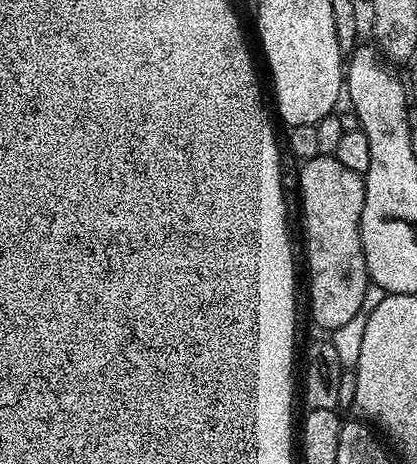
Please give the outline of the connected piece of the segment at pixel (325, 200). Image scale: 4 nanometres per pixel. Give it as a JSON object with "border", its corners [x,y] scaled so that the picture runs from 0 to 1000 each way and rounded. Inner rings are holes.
{"border":[[[767,334],[724,349],[717,362],[717,442],[727,448],[727,519],[736,526],[736,588],[746,595],[746,683],[782,713],[847,688],[868,662],[885,608],[875,541],[866,524],[866,455],[875,446],[873,384],[837,369],[801,334]]]}

